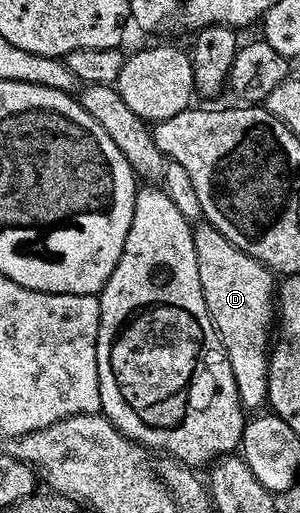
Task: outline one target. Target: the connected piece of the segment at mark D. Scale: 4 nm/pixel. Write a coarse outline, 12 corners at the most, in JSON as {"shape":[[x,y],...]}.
{"shape":[[208,225],[199,285],[246,409],[266,406],[274,272]]}

